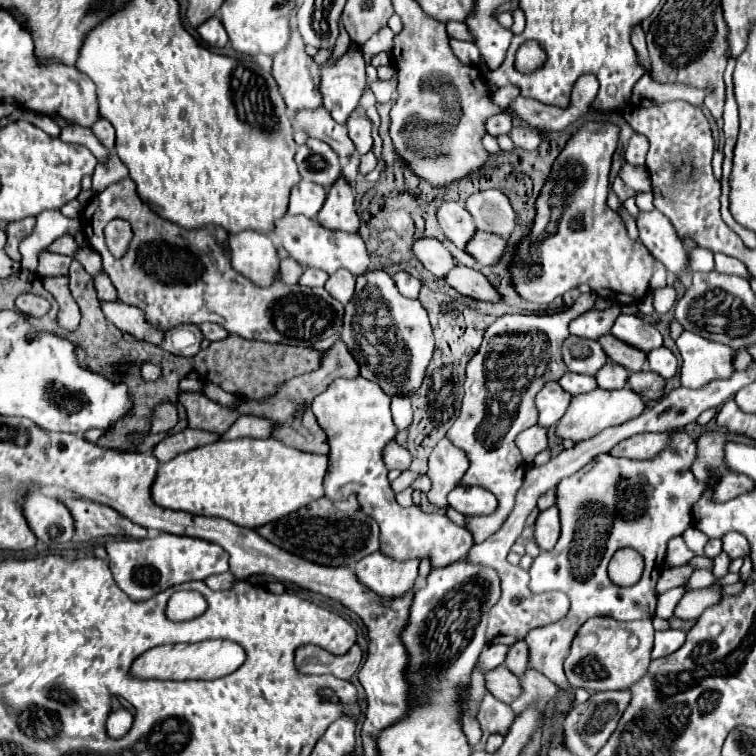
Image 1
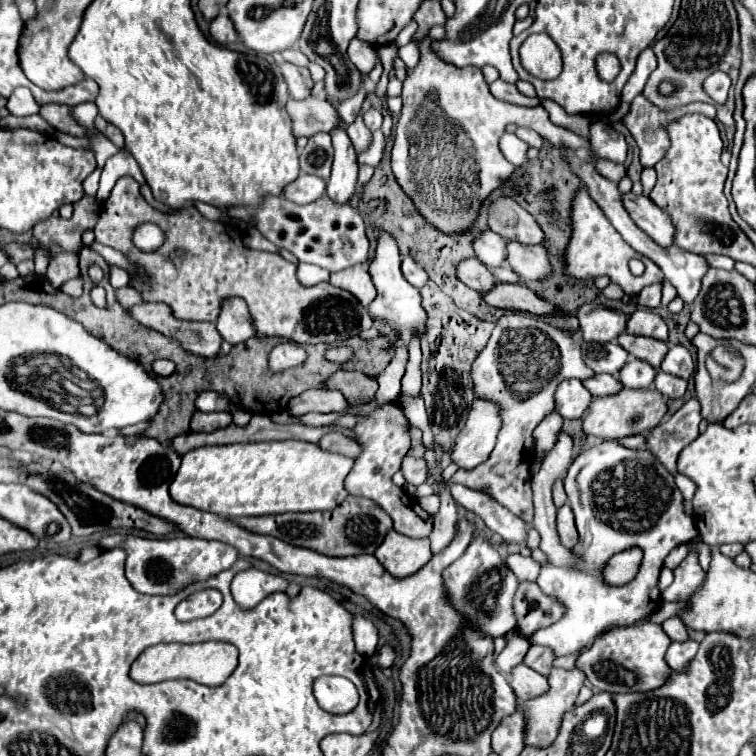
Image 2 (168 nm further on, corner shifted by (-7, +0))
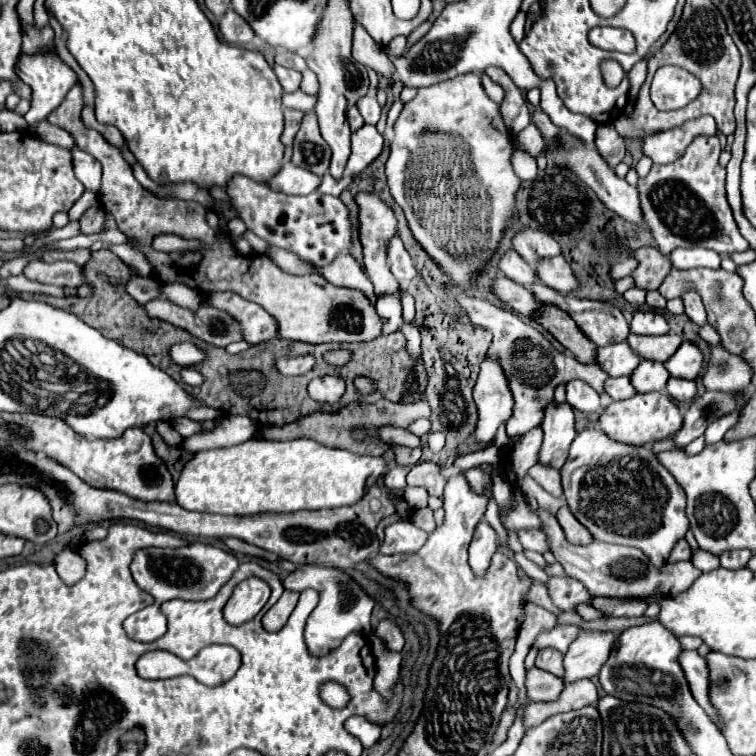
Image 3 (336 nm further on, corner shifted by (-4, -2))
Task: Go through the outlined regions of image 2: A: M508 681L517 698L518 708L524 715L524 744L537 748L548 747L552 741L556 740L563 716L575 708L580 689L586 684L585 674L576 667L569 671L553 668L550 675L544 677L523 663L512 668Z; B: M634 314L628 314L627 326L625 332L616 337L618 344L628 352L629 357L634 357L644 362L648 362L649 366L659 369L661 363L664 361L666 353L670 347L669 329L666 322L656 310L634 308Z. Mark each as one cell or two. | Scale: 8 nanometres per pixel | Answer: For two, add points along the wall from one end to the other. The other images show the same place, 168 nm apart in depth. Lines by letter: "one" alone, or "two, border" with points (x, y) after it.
A: two, border (547, 677), (548, 686), (545, 691), (536, 697), (518, 702)
B: two, border (625, 330), (627, 333), (646, 335), (667, 342)

